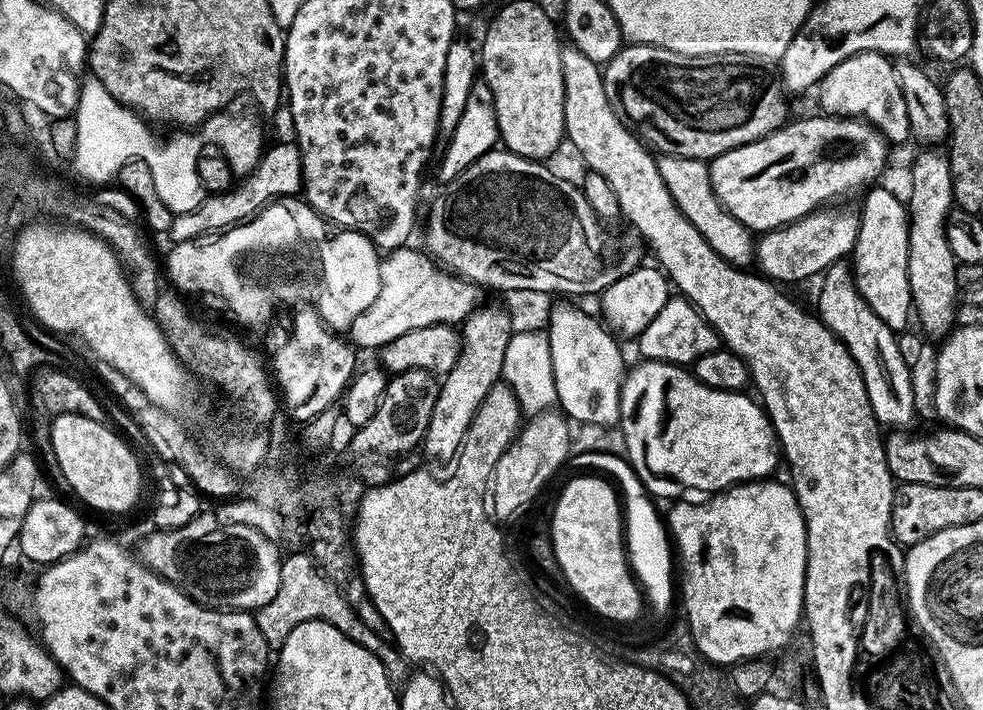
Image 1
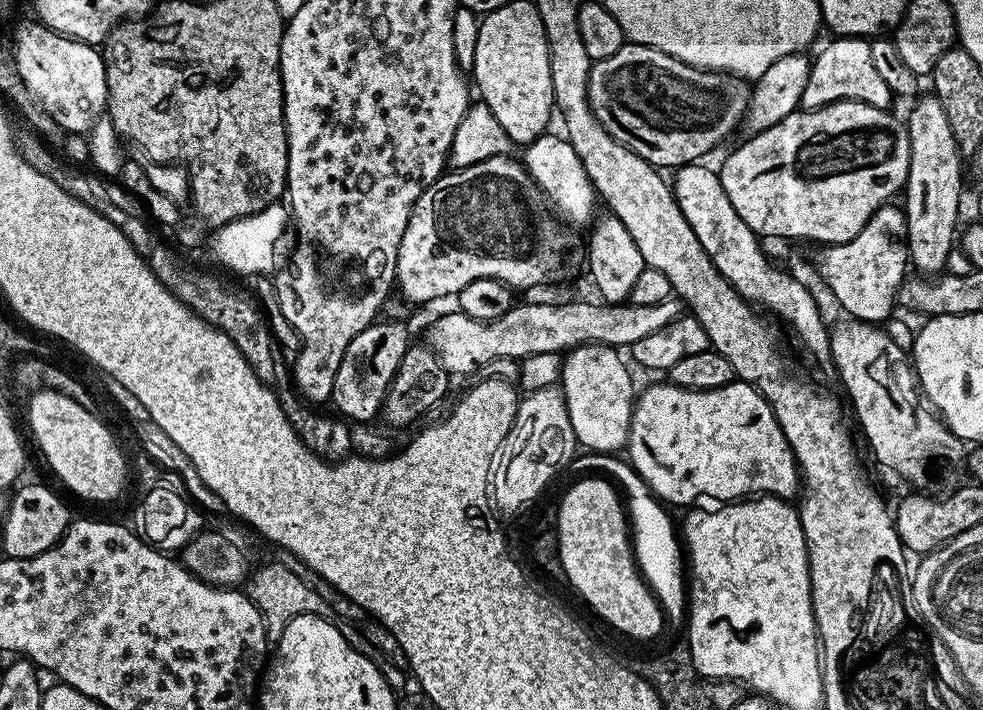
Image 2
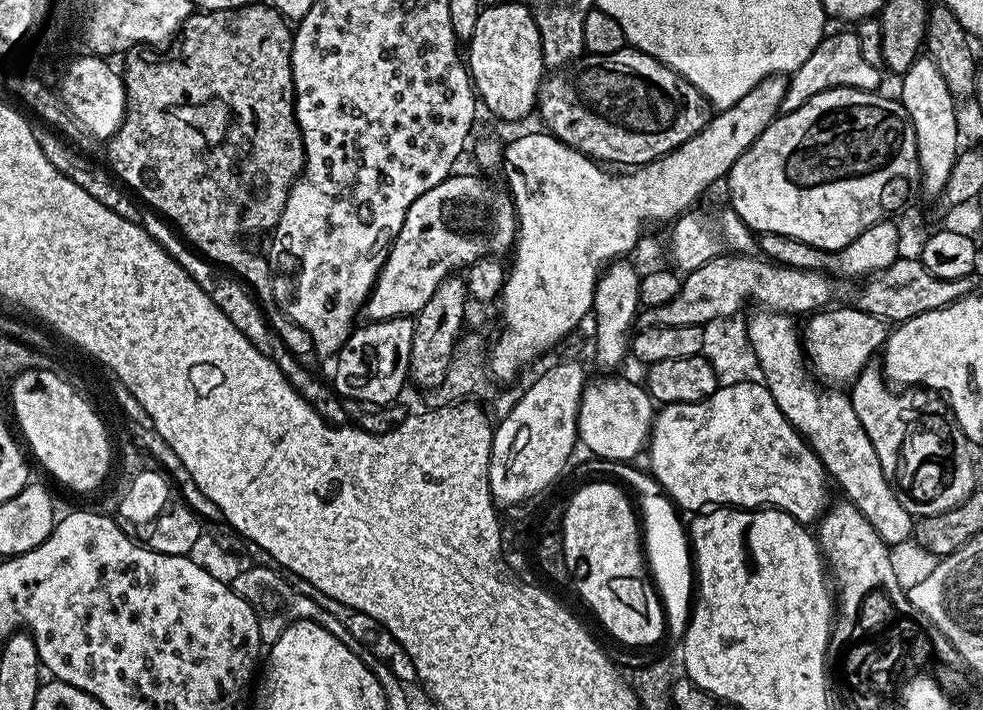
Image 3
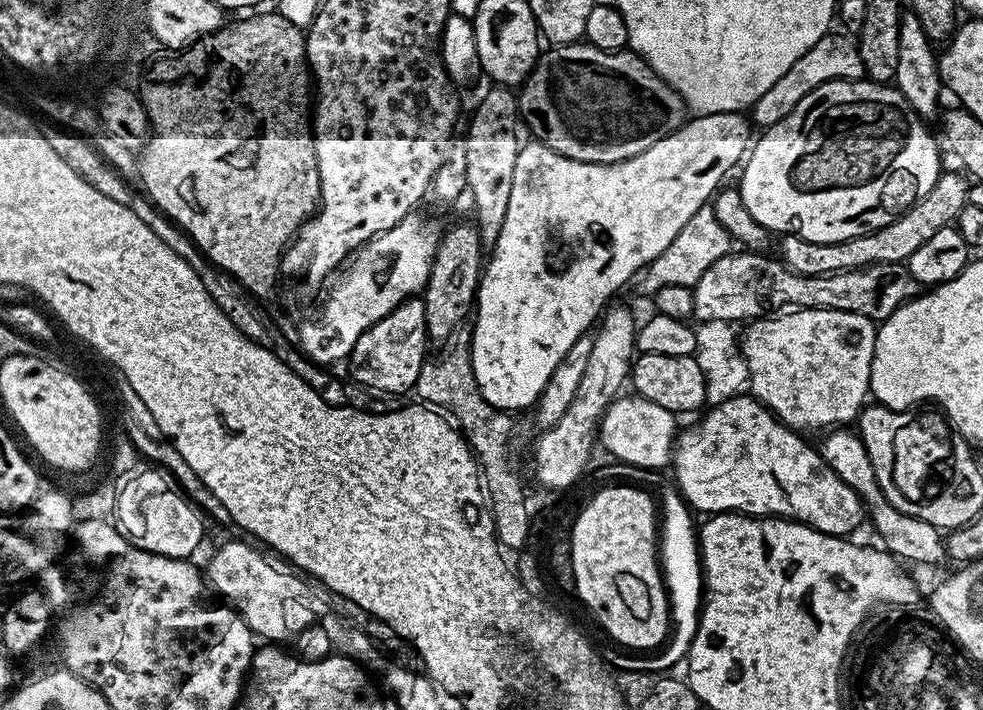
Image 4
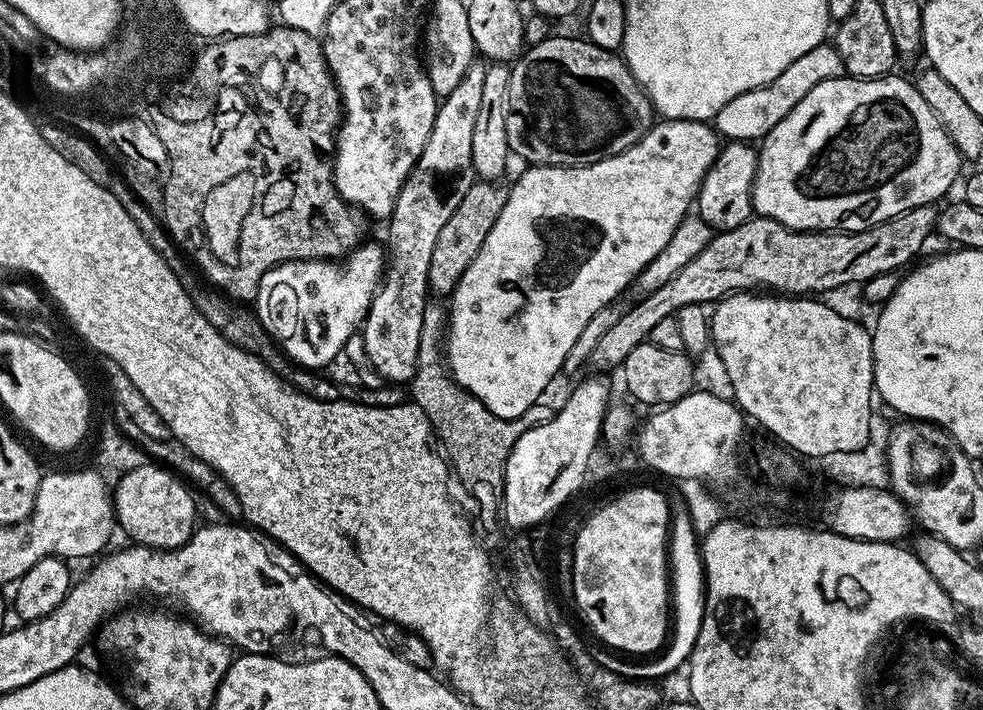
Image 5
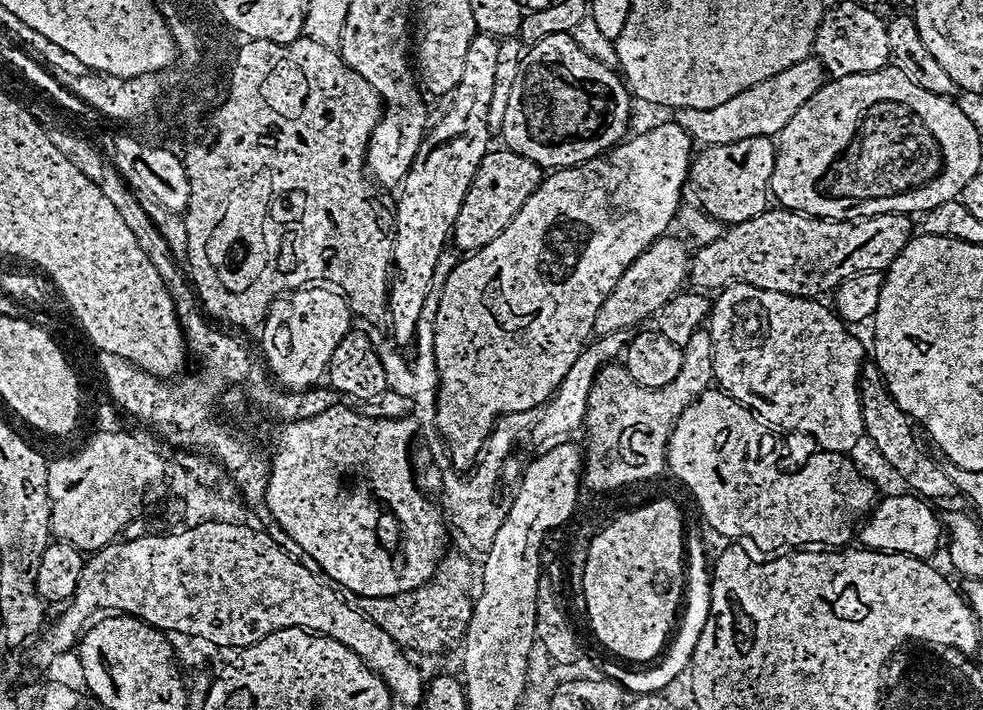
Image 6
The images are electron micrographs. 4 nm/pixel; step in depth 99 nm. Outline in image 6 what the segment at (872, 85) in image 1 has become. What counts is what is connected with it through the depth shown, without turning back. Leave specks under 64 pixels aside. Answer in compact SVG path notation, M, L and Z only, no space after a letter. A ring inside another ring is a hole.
M809 54L806 59L794 62L794 66L786 66L786 70L778 70L778 74L734 94L734 98L718 102L718 106L710 106L706 110L679 108L675 111L674 120L700 146L742 142L742 138L759 136L775 138L780 135L782 126L786 126L786 122L798 114L800 107L810 102L814 94L818 94L825 82L826 73L822 62Z

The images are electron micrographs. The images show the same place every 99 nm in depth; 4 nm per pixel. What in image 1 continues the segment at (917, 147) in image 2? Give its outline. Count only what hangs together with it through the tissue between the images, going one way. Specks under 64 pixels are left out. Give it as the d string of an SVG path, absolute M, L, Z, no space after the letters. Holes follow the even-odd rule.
M920 150L916 161L912 164L912 197L907 197L908 209L908 277L910 278L910 294L912 295L912 307L915 319L920 319L919 331L925 337L947 337L952 331L956 320L956 269L958 261L950 250L948 241L948 218L954 208L952 199L952 179L950 178L950 166L948 157L940 150Z

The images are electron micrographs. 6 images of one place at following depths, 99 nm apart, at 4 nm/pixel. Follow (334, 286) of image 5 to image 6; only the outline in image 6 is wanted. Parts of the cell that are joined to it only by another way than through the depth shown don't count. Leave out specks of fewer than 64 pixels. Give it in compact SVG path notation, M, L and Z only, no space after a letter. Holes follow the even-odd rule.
M305 286L291 295L277 296L259 325L260 348L268 363L267 371L285 389L311 389L317 383L315 380L325 375L334 348L353 327L352 323L354 317L347 299L331 287Z

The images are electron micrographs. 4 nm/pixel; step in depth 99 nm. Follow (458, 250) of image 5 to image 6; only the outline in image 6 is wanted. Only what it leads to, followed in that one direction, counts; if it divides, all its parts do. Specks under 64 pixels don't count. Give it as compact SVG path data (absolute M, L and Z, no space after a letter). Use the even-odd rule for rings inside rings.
M490 150L482 158L470 182L470 190L466 190L466 198L462 198L458 218L452 227L451 243L461 253L471 254L482 246L494 242L494 238L498 238L498 234L502 234L502 230L510 226L514 214L522 210L526 198L534 194L534 190L545 175L545 169L530 162L530 158L526 158L521 152Z

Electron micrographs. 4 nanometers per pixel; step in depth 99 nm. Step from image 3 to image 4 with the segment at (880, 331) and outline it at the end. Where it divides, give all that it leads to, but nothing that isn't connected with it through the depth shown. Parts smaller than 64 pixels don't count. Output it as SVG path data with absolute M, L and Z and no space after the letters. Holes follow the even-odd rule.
M799 308L751 321L745 328L740 351L748 369L749 391L788 428L799 432L840 428L851 425L848 423L859 417L871 389L869 378L876 349L875 321L852 311Z

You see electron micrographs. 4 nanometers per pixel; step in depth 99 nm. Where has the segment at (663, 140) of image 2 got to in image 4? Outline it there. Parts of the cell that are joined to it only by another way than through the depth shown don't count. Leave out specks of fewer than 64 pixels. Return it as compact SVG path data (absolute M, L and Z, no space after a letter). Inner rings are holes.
M577 42L575 44L558 44L541 51L536 57L536 64L530 70L523 84L518 88L518 116L524 119L524 124L533 132L535 139L539 143L546 145L550 150L554 150L559 156L565 156L578 162L587 164L613 164L622 162L626 158L634 158L634 154L642 154L642 150L650 150L658 138L666 138L674 129L679 128L686 119L686 108L679 96L669 88L668 83L649 68L648 64L641 56L637 56L631 50L622 52L603 52L587 42Z

